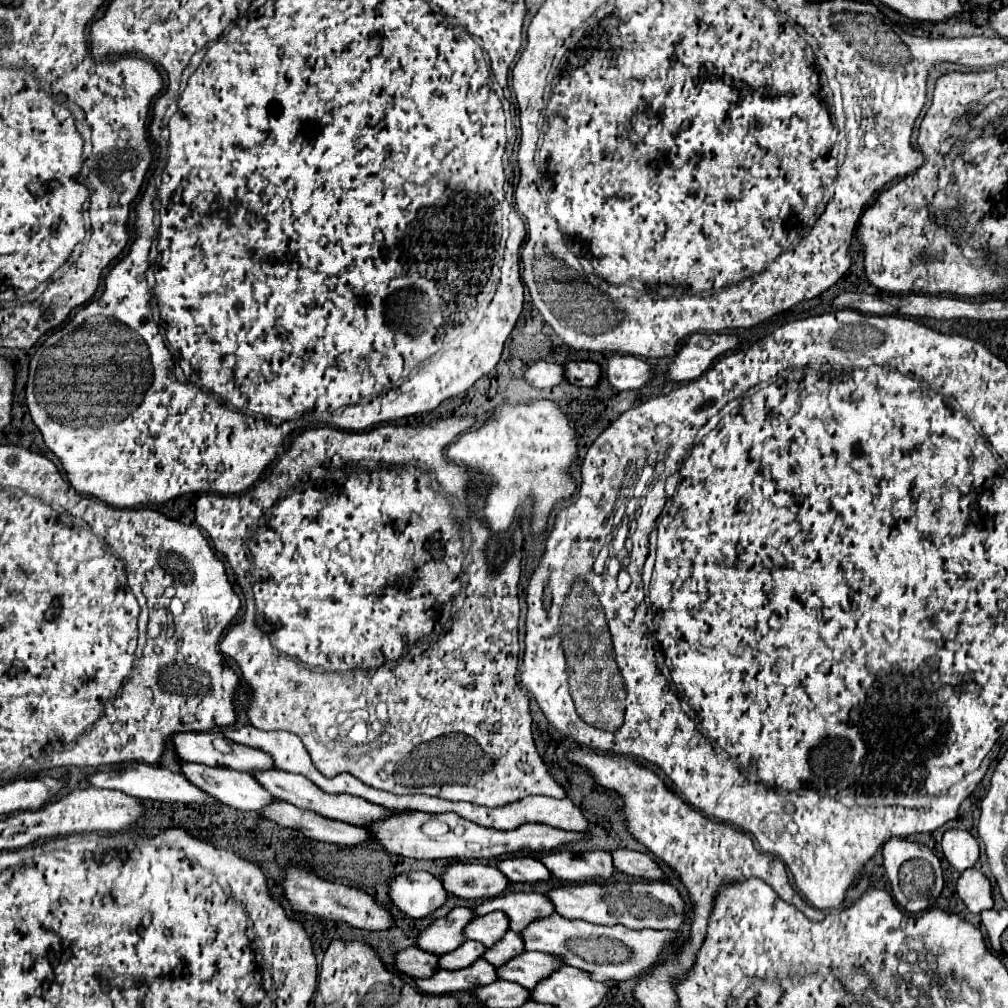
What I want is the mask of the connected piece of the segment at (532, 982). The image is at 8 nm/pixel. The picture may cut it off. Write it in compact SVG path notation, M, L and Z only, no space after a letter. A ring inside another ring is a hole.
M524 952L510 960L508 964L500 966L500 980L510 980L516 984L522 984L524 988L536 988L540 980L546 980L556 972L558 968L564 966L564 960L556 954L546 954L546 952Z

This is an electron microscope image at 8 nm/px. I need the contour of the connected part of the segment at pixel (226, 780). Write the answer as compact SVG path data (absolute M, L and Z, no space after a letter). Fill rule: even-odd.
M180 762L182 774L198 784L210 796L216 796L226 806L236 810L250 810L262 812L264 808L278 802L258 780L254 780L246 772L236 772L232 768L210 768L204 764Z

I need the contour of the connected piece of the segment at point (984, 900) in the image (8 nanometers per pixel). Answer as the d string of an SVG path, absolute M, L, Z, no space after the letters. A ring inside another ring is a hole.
M974 868L966 870L958 878L956 890L958 890L958 896L962 898L962 902L968 906L968 910L972 914L980 914L982 910L994 908L990 880L982 872L978 872Z

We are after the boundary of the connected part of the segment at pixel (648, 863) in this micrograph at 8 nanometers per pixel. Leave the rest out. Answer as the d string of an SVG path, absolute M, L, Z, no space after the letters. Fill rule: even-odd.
M614 850L612 852L614 864L620 872L636 878L646 878L646 880L664 880L664 870L644 852L636 850Z

